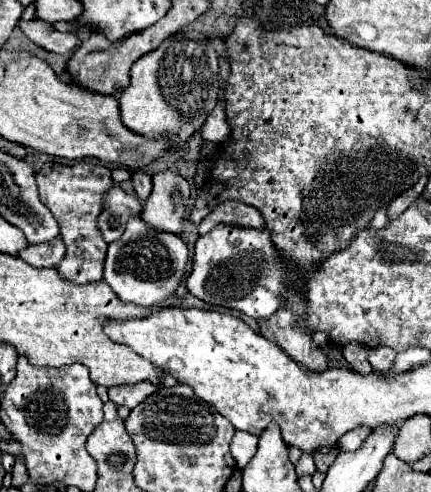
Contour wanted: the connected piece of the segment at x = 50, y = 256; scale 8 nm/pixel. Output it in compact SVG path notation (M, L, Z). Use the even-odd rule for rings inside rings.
M57 237L51 243L41 243L41 245L29 245L25 249L21 249L19 257L33 265L33 267L57 267L61 263L61 259L65 257L65 245L61 241L61 237Z

